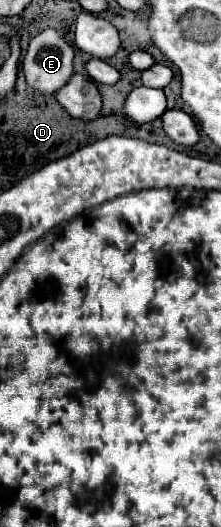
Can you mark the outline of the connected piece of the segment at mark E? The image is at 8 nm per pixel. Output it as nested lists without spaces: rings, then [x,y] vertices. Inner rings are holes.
[[[54,28],[42,30],[30,40],[22,62],[28,86],[42,94],[54,94],[72,76],[72,60],[74,48],[64,36]]]

